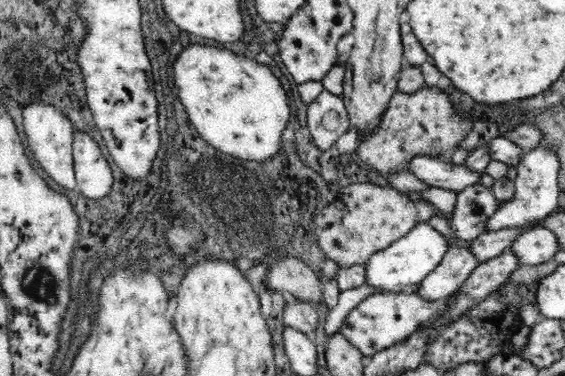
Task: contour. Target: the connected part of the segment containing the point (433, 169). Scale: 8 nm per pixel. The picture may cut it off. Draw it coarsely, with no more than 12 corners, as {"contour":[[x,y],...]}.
{"contour":[[417,155],[411,173],[429,187],[461,193],[483,173]]}

